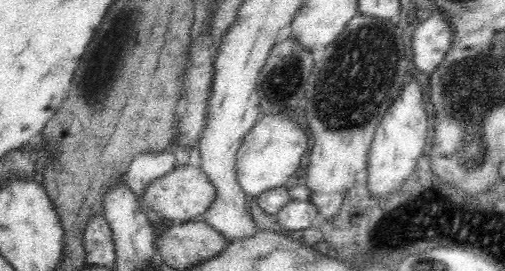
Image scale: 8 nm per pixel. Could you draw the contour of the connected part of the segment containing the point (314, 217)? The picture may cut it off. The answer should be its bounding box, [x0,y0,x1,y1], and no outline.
[277,200,318,231]

